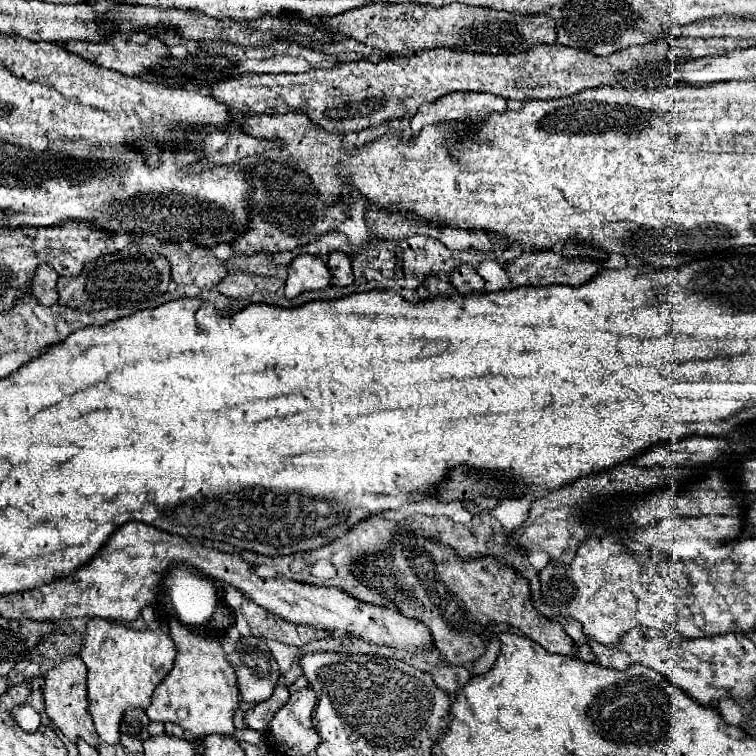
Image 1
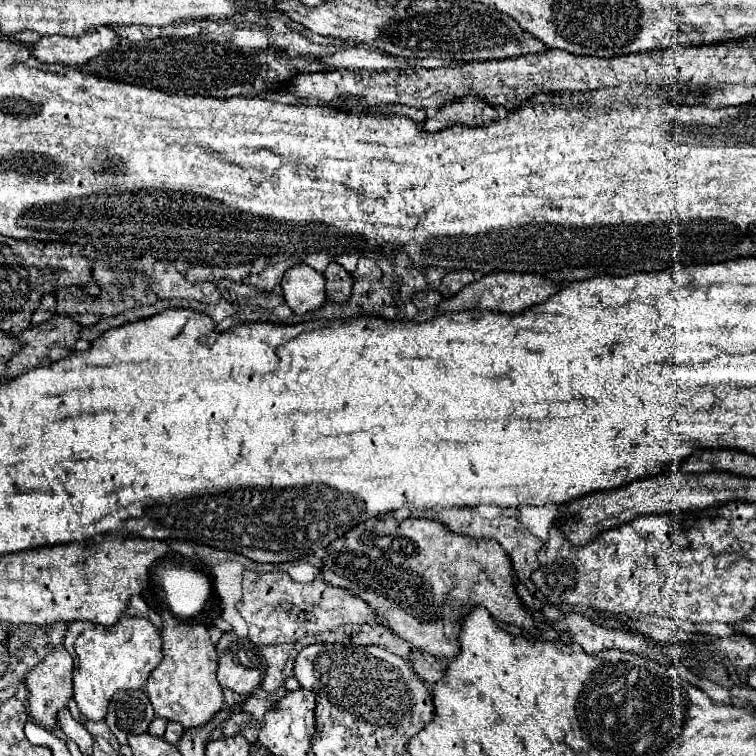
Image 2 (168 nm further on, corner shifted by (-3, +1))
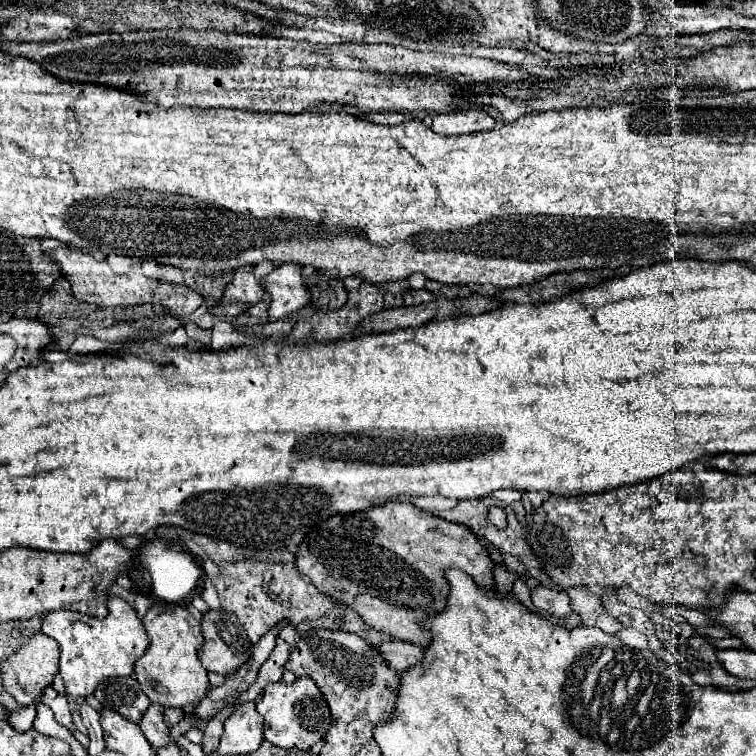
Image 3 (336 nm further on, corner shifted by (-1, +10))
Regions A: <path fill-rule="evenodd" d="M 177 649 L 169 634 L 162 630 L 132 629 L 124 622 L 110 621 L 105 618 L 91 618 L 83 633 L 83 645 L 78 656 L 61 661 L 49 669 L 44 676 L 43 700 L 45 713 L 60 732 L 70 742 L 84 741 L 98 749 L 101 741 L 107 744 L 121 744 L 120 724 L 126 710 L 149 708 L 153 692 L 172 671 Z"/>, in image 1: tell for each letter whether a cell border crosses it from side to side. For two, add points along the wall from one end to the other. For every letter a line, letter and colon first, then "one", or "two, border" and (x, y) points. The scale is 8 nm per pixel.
A: two, border (79, 655), (87, 668), (87, 710), (91, 716), (96, 734), (101, 740)

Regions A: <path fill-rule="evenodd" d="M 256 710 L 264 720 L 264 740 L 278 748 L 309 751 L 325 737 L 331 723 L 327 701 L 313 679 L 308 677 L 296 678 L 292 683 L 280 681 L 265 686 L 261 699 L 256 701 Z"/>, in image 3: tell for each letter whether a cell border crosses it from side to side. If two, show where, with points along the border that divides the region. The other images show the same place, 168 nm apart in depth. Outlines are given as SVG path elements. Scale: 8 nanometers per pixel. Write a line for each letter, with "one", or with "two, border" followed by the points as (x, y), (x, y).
A: one

